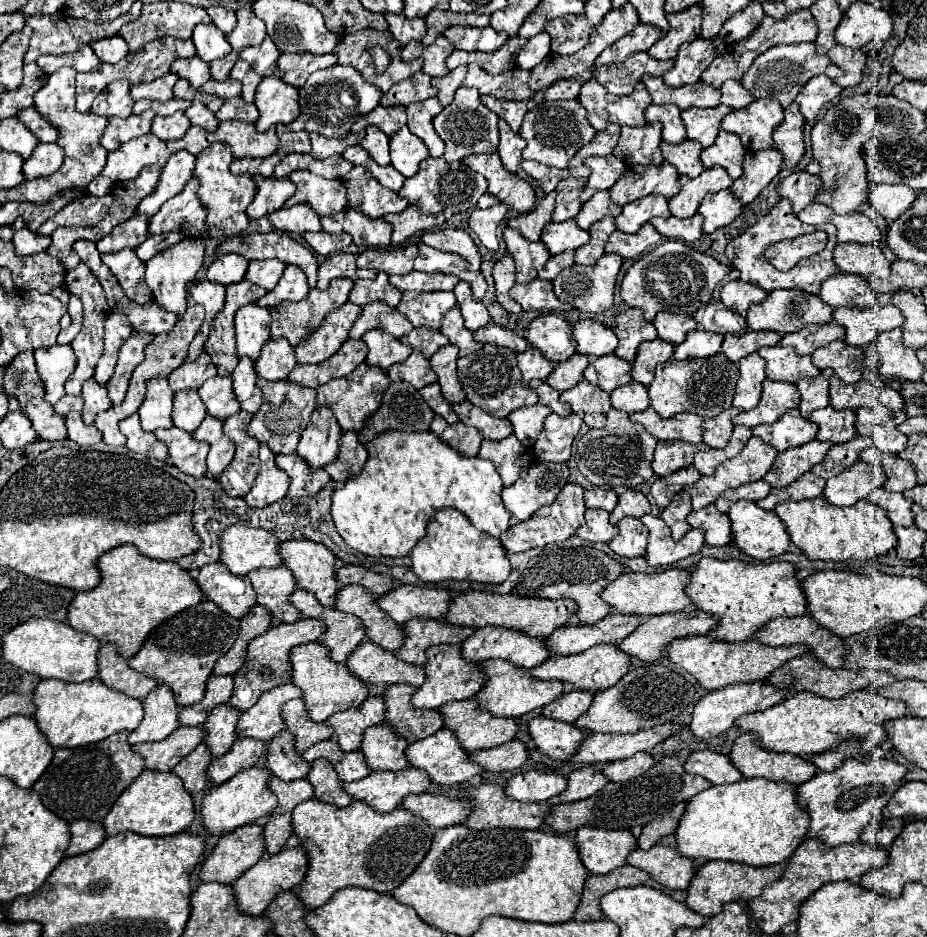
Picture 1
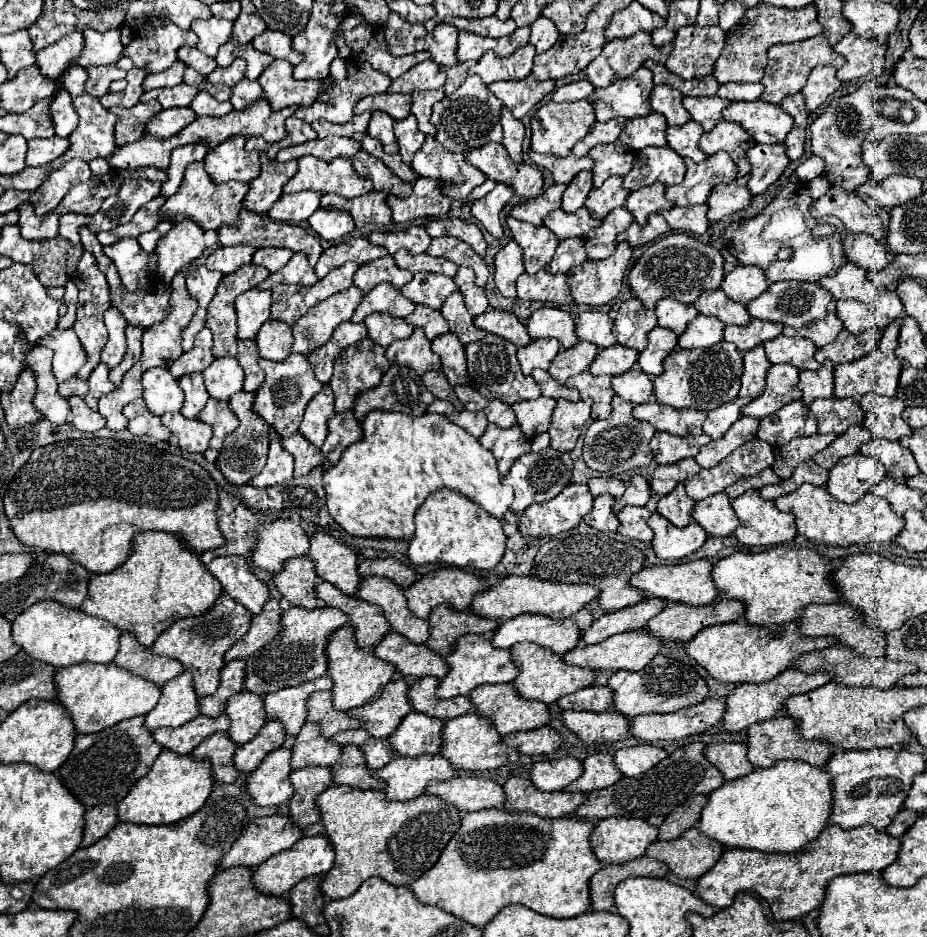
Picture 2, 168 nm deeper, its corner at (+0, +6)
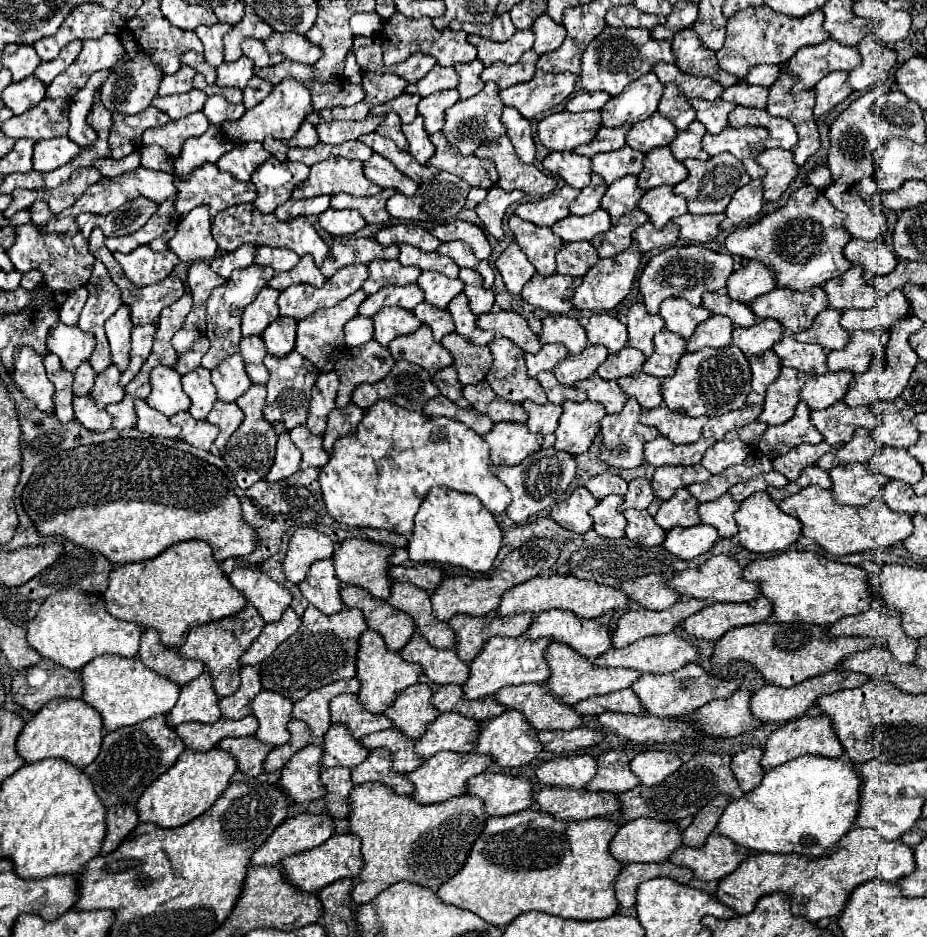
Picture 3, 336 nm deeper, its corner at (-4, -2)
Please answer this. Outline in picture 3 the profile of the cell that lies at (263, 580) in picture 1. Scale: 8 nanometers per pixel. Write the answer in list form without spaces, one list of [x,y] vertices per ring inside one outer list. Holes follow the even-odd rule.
[[[317,560],[311,568],[305,580],[299,584],[301,594],[307,598],[309,604],[313,604],[323,614],[335,614],[341,612],[345,606],[339,598],[341,584],[335,578],[333,560]]]

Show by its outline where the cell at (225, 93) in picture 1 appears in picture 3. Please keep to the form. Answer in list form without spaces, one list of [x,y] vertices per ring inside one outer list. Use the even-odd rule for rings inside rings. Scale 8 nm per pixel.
[[[241,56],[235,62],[223,62],[217,68],[217,86],[235,86],[245,88],[249,78],[253,76],[253,62],[245,56]]]

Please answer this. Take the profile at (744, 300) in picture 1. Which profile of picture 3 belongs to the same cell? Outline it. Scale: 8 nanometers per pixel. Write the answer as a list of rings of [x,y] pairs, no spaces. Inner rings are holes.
[[[747,262],[743,268],[735,270],[727,280],[727,294],[733,300],[751,304],[757,296],[767,294],[775,288],[775,276],[761,262]]]

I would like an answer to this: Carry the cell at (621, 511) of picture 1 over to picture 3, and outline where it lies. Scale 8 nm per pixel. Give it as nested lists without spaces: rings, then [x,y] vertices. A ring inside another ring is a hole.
[[[635,478],[629,482],[629,492],[625,494],[625,500],[621,504],[621,512],[629,510],[629,508],[645,510],[651,502],[653,502],[651,482],[647,478]]]

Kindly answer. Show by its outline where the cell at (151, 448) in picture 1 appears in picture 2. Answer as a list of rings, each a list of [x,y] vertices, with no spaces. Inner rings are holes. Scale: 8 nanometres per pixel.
[[[137,398],[123,408],[125,418],[129,418],[129,432],[135,436],[153,436],[157,440],[169,440],[171,430],[161,424],[161,418],[151,414],[145,400]]]

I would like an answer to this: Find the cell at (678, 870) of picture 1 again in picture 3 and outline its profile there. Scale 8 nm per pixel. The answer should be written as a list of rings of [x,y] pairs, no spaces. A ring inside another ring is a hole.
[[[711,832],[705,846],[701,848],[679,846],[669,860],[677,866],[691,868],[695,878],[699,880],[721,880],[727,874],[731,874],[747,856],[749,856],[747,848],[735,844],[733,840],[717,832]]]

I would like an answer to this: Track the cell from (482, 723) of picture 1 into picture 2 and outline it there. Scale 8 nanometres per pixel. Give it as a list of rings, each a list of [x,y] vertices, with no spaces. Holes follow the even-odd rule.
[[[485,684],[477,686],[471,694],[471,702],[475,710],[483,716],[489,716],[495,722],[495,728],[499,734],[509,734],[509,732],[521,732],[521,730],[531,730],[531,728],[541,728],[551,722],[551,712],[547,704],[537,702],[537,700],[525,700],[519,696],[515,686],[509,684]]]

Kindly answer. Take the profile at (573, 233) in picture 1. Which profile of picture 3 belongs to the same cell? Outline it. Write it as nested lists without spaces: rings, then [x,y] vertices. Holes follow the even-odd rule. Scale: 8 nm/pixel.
[[[599,208],[587,216],[567,216],[565,220],[559,220],[551,226],[551,230],[563,240],[563,242],[581,242],[581,240],[593,240],[597,234],[603,234],[611,228],[611,220],[607,210]]]

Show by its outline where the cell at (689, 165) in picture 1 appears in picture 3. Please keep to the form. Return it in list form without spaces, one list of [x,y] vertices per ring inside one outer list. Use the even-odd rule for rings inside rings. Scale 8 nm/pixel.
[[[691,122],[687,130],[677,132],[677,138],[673,140],[673,144],[669,146],[673,156],[683,162],[687,158],[697,158],[697,160],[707,160],[709,154],[701,148],[701,138],[705,136],[705,126],[701,122]]]

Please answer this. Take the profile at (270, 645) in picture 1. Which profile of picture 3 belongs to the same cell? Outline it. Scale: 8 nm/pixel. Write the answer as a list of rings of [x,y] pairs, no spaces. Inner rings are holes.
[[[307,606],[297,632],[281,642],[281,646],[277,646],[277,650],[257,666],[261,674],[261,686],[297,702],[311,690],[333,684],[337,680],[353,678],[357,640],[365,630],[367,624],[363,620],[363,612],[357,608],[345,608],[337,614],[325,616],[315,606]]]

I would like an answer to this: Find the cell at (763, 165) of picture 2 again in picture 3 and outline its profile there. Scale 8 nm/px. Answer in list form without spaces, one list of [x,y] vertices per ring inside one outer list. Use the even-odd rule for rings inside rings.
[[[763,150],[757,156],[757,164],[765,170],[763,178],[763,198],[765,200],[779,200],[785,188],[797,174],[797,166],[793,162],[791,150]]]

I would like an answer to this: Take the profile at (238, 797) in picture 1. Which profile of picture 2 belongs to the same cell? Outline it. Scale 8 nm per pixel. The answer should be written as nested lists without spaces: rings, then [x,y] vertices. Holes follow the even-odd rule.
[[[279,748],[273,750],[265,756],[265,760],[261,762],[257,772],[251,772],[251,776],[247,778],[247,790],[253,798],[255,804],[259,806],[279,806],[283,802],[287,802],[293,796],[293,784],[289,780],[291,774],[291,750],[289,748]]]

